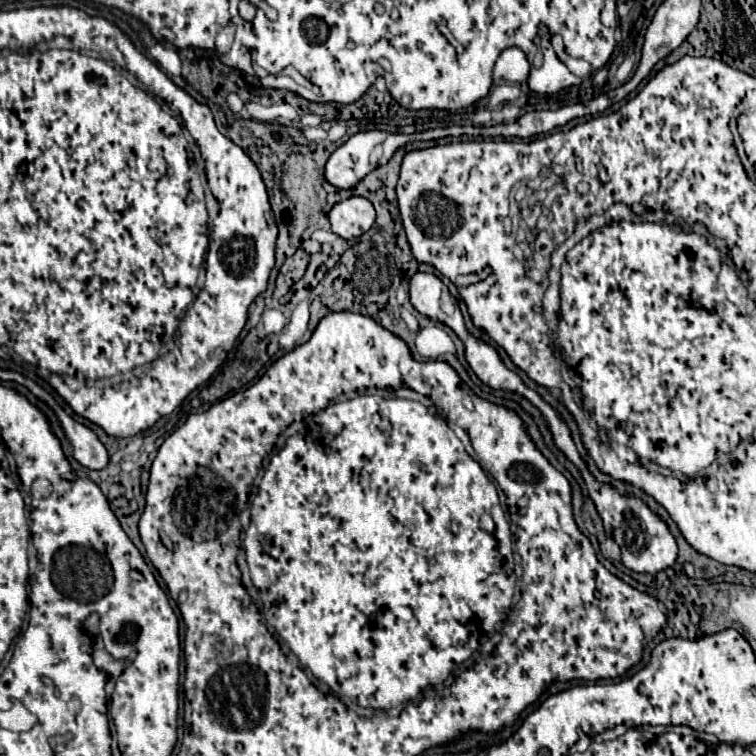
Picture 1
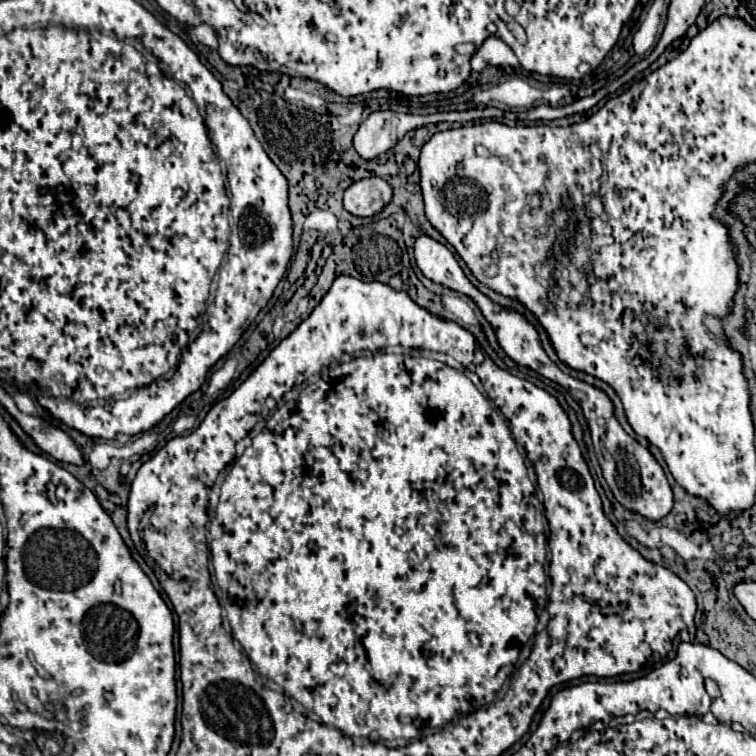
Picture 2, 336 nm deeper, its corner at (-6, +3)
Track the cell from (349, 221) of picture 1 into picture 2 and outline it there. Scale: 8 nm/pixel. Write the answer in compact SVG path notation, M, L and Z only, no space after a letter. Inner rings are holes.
M367 178L353 182L343 196L347 212L359 218L371 218L379 214L391 200L391 186L381 178Z

